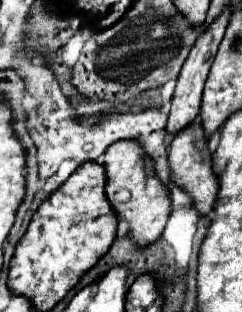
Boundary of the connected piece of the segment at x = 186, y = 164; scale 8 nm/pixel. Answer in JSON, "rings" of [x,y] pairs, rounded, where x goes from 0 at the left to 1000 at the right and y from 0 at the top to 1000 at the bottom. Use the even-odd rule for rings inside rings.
{"rings":[[[793,388],[777,407],[736,420],[736,433],[711,446],[711,458],[702,458],[702,542],[711,542],[719,587],[752,593],[802,631],[802,657],[826,676],[826,689],[860,689],[884,670],[909,580],[884,561],[876,484],[860,478],[860,446],[851,446],[851,426],[843,426],[843,407],[826,388]]]}

